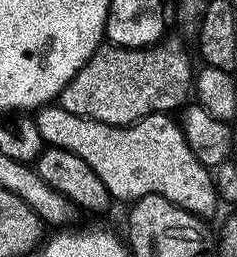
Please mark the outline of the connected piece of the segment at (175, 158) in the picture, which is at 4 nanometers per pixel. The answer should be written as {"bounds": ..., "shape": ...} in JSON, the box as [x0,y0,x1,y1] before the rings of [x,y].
{"bounds":[34,106,220,218],"shape":[[[47,106],[37,109],[34,121],[40,130],[43,145],[54,145],[82,158],[96,172],[100,181],[104,182],[115,201],[133,202],[148,194],[160,194],[160,198],[168,198],[168,202],[188,210],[193,216],[209,218],[217,214],[220,199],[215,177],[211,169],[205,168],[200,158],[192,154],[192,146],[188,146],[184,138],[181,123],[173,115],[157,112],[134,124],[105,124],[80,118],[80,114],[68,114],[68,110],[61,106]]]}

